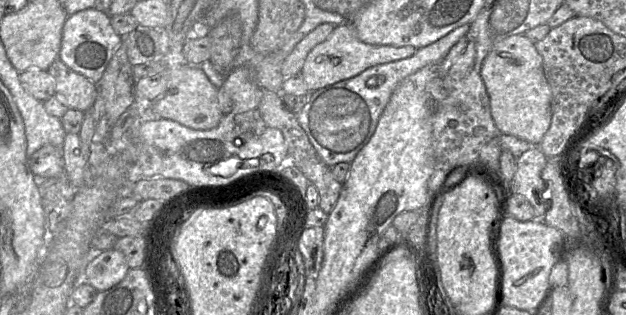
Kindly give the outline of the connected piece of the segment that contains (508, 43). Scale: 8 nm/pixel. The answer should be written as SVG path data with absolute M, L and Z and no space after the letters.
M515 34L495 43L482 63L481 78L499 132L539 145L551 123L552 93L535 43L524 34Z

